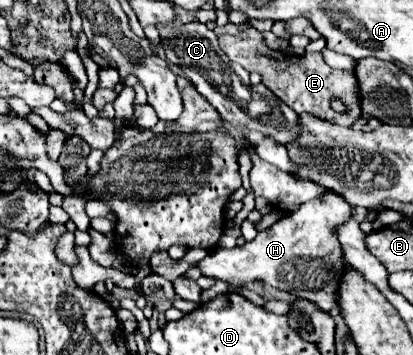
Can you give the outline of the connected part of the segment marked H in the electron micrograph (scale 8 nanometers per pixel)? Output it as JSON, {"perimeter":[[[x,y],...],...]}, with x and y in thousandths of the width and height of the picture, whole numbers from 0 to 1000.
{"perimeter":[[[785,535],[775,558],[692,603],[654,642],[625,654],[625,665],[591,693],[557,704],[523,699],[504,710],[504,721],[479,738],[479,755],[494,777],[518,777],[547,800],[600,800],[634,789],[673,817],[746,839],[794,879],[818,862],[823,777],[843,749],[814,642],[852,614],[852,592],[857,586],[823,546]]]}

